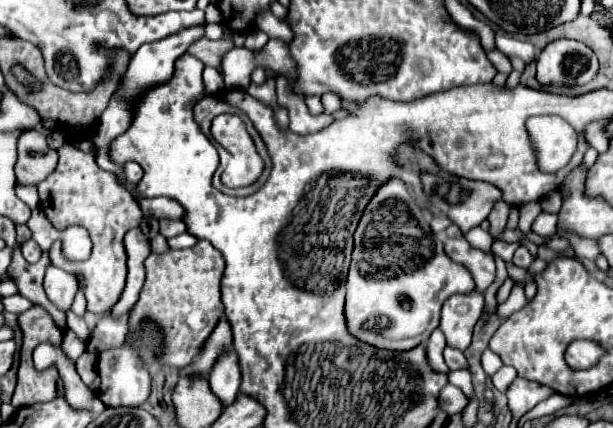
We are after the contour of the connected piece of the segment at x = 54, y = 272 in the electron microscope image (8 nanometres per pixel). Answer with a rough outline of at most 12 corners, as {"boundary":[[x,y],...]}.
{"boundary":[[49,265],[45,293],[67,311],[77,293],[71,273]]}

